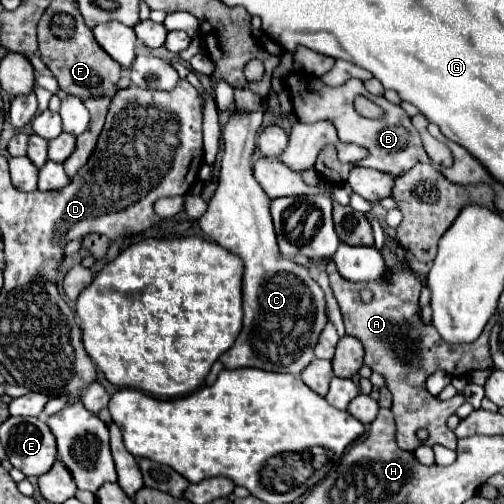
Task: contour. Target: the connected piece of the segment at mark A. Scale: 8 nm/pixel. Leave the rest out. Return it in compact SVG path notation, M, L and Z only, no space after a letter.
M331 261L327 265L327 273L331 279L331 289L335 299L339 301L341 315L345 321L347 335L357 337L365 349L365 365L371 367L373 373L379 373L385 377L385 387L393 393L393 415L397 423L397 443L405 451L415 451L421 441L417 439L417 429L425 427L429 431L429 439L425 441L429 447L443 445L447 449L457 447L455 433L447 427L447 419L457 411L459 405L465 403L463 395L455 395L449 401L441 401L433 397L425 389L425 381L435 371L451 373L453 377L467 377L475 369L491 369L493 361L489 355L489 331L493 327L493 321L487 323L479 339L473 343L463 343L463 347L447 347L443 339L439 339L439 333L435 331L433 323L421 325L421 311L419 311L419 291L421 281L413 275L407 261L399 261L395 265L387 265L387 275L383 279L375 279L371 283L365 283L373 291L371 303L361 303L359 291L355 283L343 279Z

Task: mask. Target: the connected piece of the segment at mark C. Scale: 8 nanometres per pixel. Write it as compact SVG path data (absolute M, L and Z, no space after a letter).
M233 109L223 127L223 159L219 185L207 211L199 217L201 231L217 245L239 255L245 263L243 273L243 331L235 345L221 355L227 369L257 367L263 371L299 375L313 359L319 333L327 323L325 295L309 271L291 259L285 259L277 247L273 221L269 213L271 199L253 177L251 155L255 151L255 133L261 127L263 111Z

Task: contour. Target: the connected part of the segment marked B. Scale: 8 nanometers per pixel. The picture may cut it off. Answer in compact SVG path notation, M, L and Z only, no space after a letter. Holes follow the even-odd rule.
M291 73L291 75L285 77L285 87L291 93L293 113L301 123L331 121L335 125L335 129L337 129L337 135L339 135L341 143L355 143L355 145L361 145L361 147L365 147L369 151L369 155L363 161L359 161L357 165L379 169L383 173L399 177L399 175L407 173L415 163L431 163L431 159L427 157L427 153L425 153L425 149L421 145L417 129L411 125L409 115L401 107L389 103L385 97L373 97L365 89L363 81L349 79L341 87L327 87L317 77L307 77L305 73ZM357 95L363 95L363 97L371 99L375 105L379 105L383 109L383 117L381 119L361 117L353 109L353 99Z

